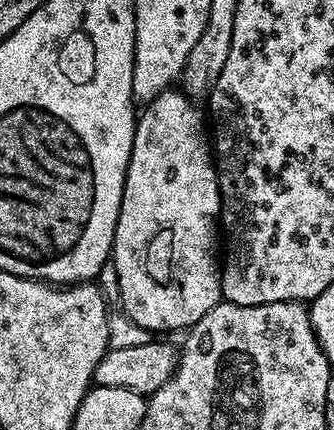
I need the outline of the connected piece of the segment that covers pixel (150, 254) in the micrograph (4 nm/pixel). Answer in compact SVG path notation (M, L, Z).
M169 90L156 96L144 112L139 113L112 243L110 261L118 272L119 307L136 326L144 327L151 334L183 333L193 328L202 314L210 314L222 300L222 260L218 255L220 183L216 177L210 136L204 133L204 120L195 107L199 108L183 91Z

